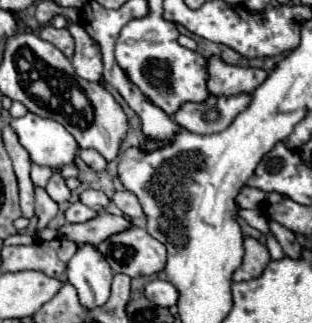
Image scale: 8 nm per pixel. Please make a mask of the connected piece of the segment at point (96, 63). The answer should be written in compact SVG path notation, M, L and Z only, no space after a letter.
M68 24L68 30L76 42L76 52L72 58L72 66L84 80L100 82L102 80L102 60L100 48L90 40L86 30L80 24Z

